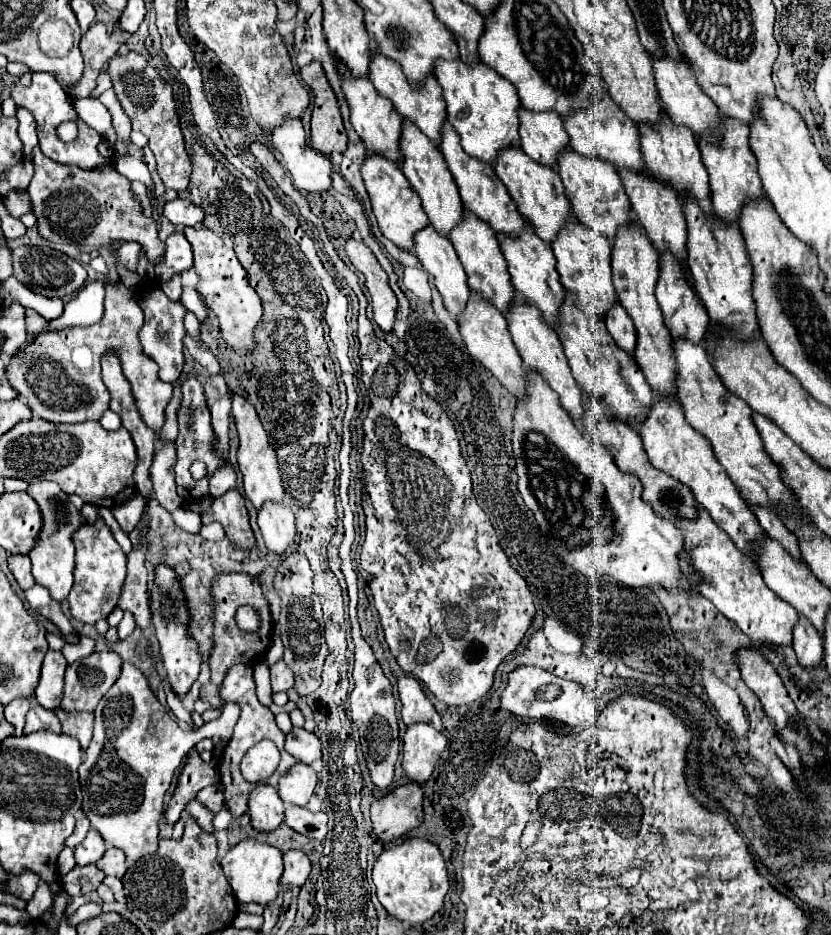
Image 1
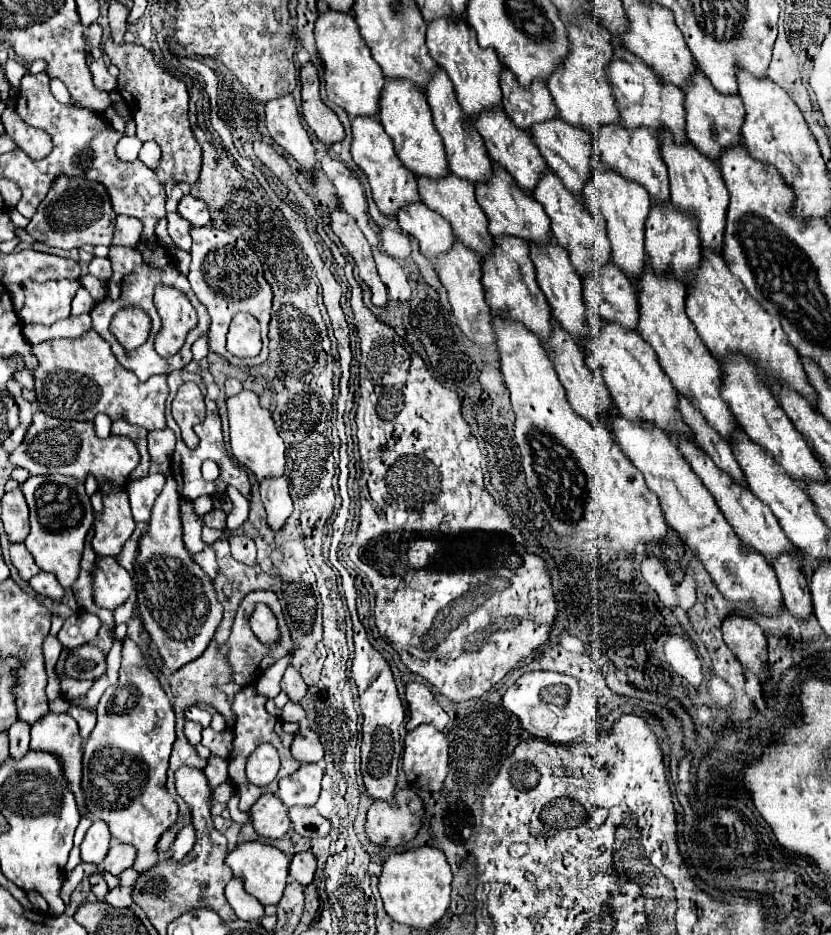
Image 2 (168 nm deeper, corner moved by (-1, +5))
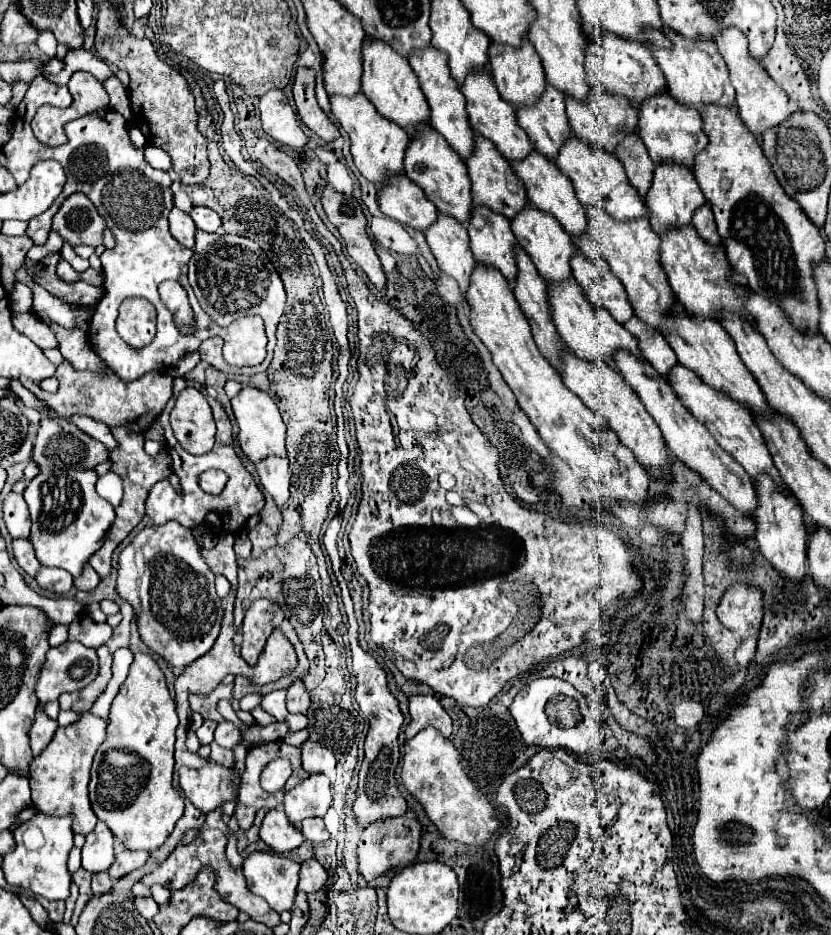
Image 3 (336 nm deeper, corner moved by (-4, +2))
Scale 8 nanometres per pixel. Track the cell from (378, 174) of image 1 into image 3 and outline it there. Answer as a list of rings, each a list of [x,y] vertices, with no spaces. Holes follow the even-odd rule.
[[[332,94],[330,108],[332,108],[334,118],[340,122],[340,126],[350,136],[354,164],[364,178],[368,178],[376,186],[382,186],[382,184],[386,184],[390,174],[404,172],[404,152],[410,142],[410,136],[404,132],[404,128],[400,128],[392,120],[380,116],[380,112],[376,112],[376,106],[364,94],[356,94],[356,96]]]

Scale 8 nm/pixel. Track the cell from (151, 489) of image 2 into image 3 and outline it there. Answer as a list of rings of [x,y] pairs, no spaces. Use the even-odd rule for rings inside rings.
[[[178,378],[174,380],[174,394],[172,398],[168,400],[164,412],[160,412],[158,416],[158,422],[162,424],[164,428],[164,436],[166,436],[166,446],[168,446],[168,454],[172,456],[174,460],[174,472],[176,476],[180,478],[180,486],[182,486],[182,492],[178,494],[174,488],[172,488],[169,479],[165,478],[156,483],[152,490],[150,490],[150,496],[146,500],[146,514],[152,518],[152,522],[156,526],[160,524],[166,524],[170,520],[176,520],[178,524],[182,524],[184,528],[192,528],[192,526],[212,526],[214,534],[220,534],[220,532],[240,532],[246,524],[246,520],[252,516],[252,514],[260,514],[260,510],[264,508],[264,494],[258,490],[254,478],[250,476],[250,472],[242,466],[242,460],[240,456],[236,454],[234,450],[234,438],[232,438],[232,424],[230,424],[230,418],[226,416],[224,408],[220,406],[220,402],[216,402],[214,398],[208,398],[210,406],[212,406],[212,412],[214,412],[214,420],[216,420],[216,426],[218,426],[218,432],[216,432],[216,444],[214,448],[204,454],[204,456],[190,456],[188,452],[182,450],[180,442],[174,438],[172,434],[172,428],[170,428],[170,410],[174,406],[174,400],[178,398],[178,394],[186,388],[186,386],[200,386],[198,382],[192,382],[192,380],[186,380],[186,378]],[[210,468],[220,468],[224,470],[230,480],[224,488],[224,492],[220,496],[210,496],[206,492],[200,490],[198,486],[198,474],[204,472],[204,470],[210,470]]]

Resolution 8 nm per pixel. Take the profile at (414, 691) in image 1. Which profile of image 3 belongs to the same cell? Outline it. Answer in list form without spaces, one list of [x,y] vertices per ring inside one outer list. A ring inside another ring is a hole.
[[[410,696],[410,722],[404,730],[406,738],[414,738],[420,730],[434,726],[436,730],[442,732],[442,736],[450,736],[452,732],[452,718],[446,714],[446,710],[442,708],[442,704],[438,702],[438,698],[434,696]]]

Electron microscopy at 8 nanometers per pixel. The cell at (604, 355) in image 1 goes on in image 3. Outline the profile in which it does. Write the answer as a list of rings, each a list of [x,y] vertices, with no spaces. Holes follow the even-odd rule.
[[[530,204],[528,208],[524,208],[524,212],[520,212],[520,216],[514,216],[510,220],[510,224],[512,224],[516,242],[528,252],[528,256],[532,258],[534,266],[538,268],[538,272],[544,280],[558,282],[558,280],[572,276],[570,258],[572,258],[572,252],[576,252],[576,246],[572,244],[570,236],[564,232],[564,228],[558,224],[556,218],[548,216],[548,212],[540,212],[534,204]]]

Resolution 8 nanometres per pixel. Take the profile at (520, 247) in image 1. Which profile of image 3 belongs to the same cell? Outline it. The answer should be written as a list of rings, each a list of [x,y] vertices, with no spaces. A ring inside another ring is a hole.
[[[474,134],[474,150],[472,150],[470,158],[466,158],[466,166],[468,166],[470,184],[472,184],[474,204],[488,206],[488,208],[492,208],[494,212],[498,212],[498,214],[502,214],[506,218],[516,216],[528,204],[524,184],[520,184],[520,180],[516,180],[516,174],[512,172],[508,160],[484,136]]]

